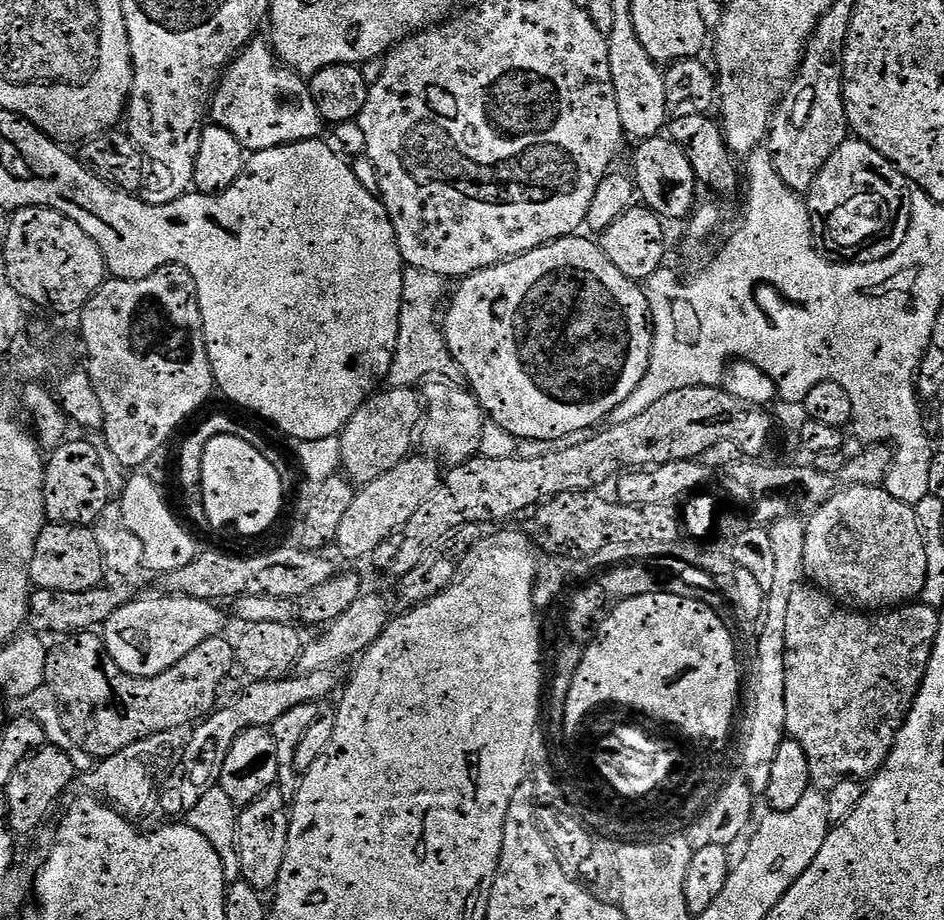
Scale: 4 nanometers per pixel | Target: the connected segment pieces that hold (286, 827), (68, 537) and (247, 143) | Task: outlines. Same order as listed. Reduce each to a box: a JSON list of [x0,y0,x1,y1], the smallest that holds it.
[[238,787,290,890],[28,523,106,592],[210,39,326,153]]

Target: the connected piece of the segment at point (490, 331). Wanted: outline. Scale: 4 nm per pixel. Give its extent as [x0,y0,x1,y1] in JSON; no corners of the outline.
[442,234,652,440]

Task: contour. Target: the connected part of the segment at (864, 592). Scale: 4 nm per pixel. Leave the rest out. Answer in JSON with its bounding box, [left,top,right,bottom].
[804,484,926,614]

